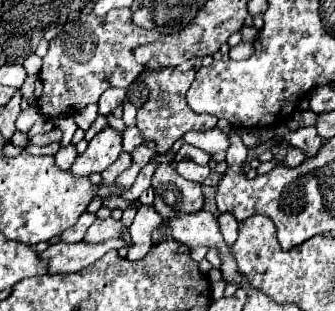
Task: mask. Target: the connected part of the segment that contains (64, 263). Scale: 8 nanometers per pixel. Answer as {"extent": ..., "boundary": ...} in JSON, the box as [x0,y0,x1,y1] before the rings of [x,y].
{"extent":[40,239,132,275],"boundary":[[[110,239],[104,243],[54,243],[46,251],[40,253],[44,261],[50,261],[48,273],[50,275],[64,275],[64,273],[78,273],[84,267],[92,265],[96,259],[100,259],[110,249],[120,249],[124,245],[132,245],[132,241],[126,239]]]}

